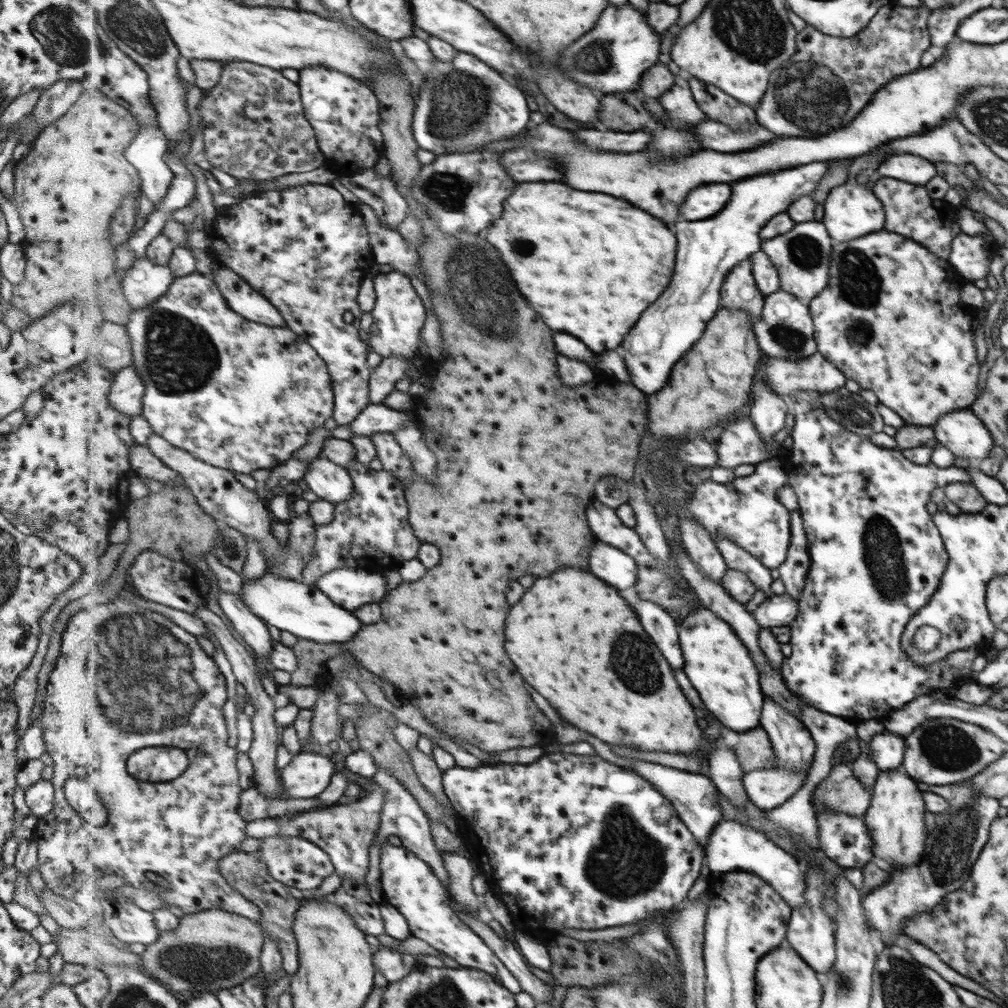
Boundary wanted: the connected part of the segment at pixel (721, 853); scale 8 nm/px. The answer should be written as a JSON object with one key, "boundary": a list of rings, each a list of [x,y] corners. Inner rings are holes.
{"boundary":[[[722,818],[711,833],[706,846],[706,862],[717,876],[720,873],[743,873],[758,875],[793,908],[801,906],[806,900],[806,883],[803,868],[791,855],[777,847],[763,833],[745,826],[738,820]]]}

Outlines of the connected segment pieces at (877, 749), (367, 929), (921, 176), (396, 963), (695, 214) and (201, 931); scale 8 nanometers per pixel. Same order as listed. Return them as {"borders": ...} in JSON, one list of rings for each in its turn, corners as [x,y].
{"borders":[[[[885,731],[869,739],[868,747],[877,770],[900,768],[904,753],[904,737]]],[[[340,888],[332,898],[358,922],[359,928],[366,935],[381,936],[386,933],[385,921],[380,911],[381,904],[378,902],[369,898],[369,904],[363,907],[359,898],[349,896],[344,888]]],[[[897,154],[897,156],[887,156],[879,163],[877,172],[880,177],[887,177],[902,182],[909,182],[915,186],[923,186],[927,180],[931,180],[935,175],[933,164],[919,155]]],[[[379,948],[374,953],[375,965],[388,984],[404,979],[413,970],[417,962],[416,955],[399,953],[391,949]]],[[[729,184],[699,186],[699,190],[687,200],[687,206],[683,206],[683,220],[691,222],[715,217],[725,208],[725,202],[731,200],[731,194]]],[[[213,909],[182,915],[179,926],[175,930],[162,931],[157,942],[147,946],[141,953],[143,969],[177,992],[209,992],[216,993],[223,989],[230,989],[262,970],[262,951],[266,945],[263,928],[258,922],[246,916]]]]}

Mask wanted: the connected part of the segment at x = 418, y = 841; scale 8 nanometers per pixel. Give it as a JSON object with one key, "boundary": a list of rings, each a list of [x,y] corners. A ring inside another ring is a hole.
{"boundary":[[[379,766],[377,774],[373,777],[385,790],[385,807],[383,807],[381,826],[377,830],[375,840],[379,845],[382,845],[387,836],[397,836],[403,847],[409,849],[411,852],[421,857],[431,868],[434,873],[441,879],[444,887],[448,890],[448,872],[445,868],[445,863],[442,857],[441,851],[435,844],[435,839],[431,828],[431,819],[428,814],[423,811],[423,808],[419,805],[419,802],[407,791],[407,789],[401,784],[398,778],[395,778],[388,768]]]}

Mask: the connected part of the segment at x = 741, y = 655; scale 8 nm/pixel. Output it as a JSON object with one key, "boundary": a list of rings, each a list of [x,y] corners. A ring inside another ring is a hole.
{"boundary":[[[700,606],[692,611],[678,627],[683,656],[687,660],[685,672],[693,686],[701,692],[707,708],[721,720],[721,724],[737,734],[761,726],[761,690],[757,684],[757,669],[751,652],[730,623],[714,611]]]}

